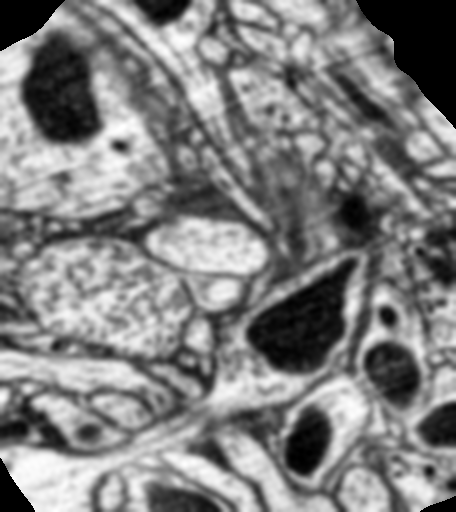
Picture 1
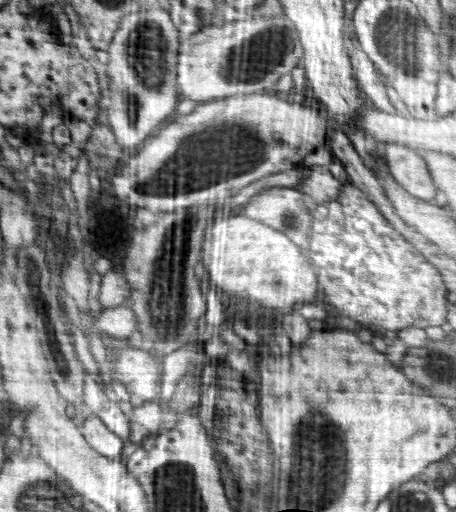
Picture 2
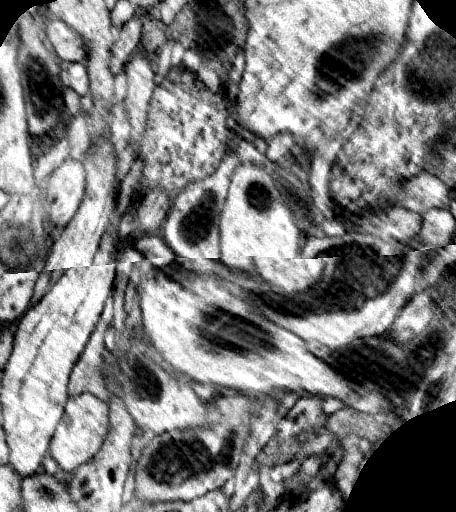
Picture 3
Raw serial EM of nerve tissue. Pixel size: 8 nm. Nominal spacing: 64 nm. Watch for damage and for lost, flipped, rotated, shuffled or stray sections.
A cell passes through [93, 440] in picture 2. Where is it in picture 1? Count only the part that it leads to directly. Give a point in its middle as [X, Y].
[237, 9]

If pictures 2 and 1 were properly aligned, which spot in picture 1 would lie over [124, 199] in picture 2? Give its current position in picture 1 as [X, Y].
[359, 242]

